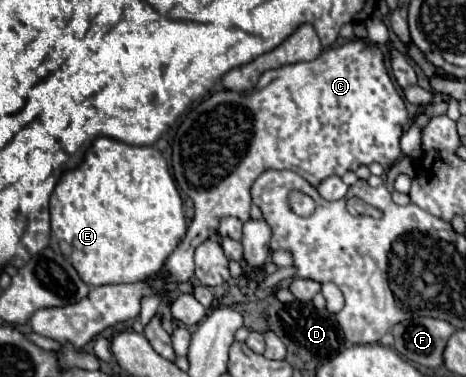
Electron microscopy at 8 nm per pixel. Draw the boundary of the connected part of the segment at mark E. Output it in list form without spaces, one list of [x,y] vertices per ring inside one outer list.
[[[97,138],[91,148],[85,152],[85,160],[83,164],[77,168],[77,170],[69,170],[61,176],[59,184],[55,186],[53,194],[51,194],[51,204],[49,204],[50,213],[50,227],[51,227],[51,242],[50,245],[55,252],[59,252],[64,256],[68,256],[72,252],[69,260],[72,266],[75,266],[75,270],[81,277],[81,280],[89,286],[103,286],[103,284],[119,284],[119,280],[125,280],[125,282],[139,282],[139,280],[145,280],[147,276],[155,274],[161,270],[161,264],[165,262],[165,258],[175,250],[175,246],[179,244],[179,240],[185,236],[187,231],[187,222],[185,214],[183,214],[183,202],[181,202],[181,196],[175,188],[175,182],[169,174],[169,166],[163,158],[163,154],[155,148],[155,146],[129,146],[125,142],[119,142],[119,140],[113,140],[113,138]]]

